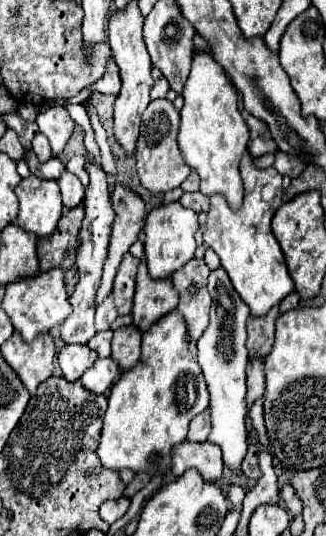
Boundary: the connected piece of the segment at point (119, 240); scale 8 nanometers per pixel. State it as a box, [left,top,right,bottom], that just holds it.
[95,185,145,305]

